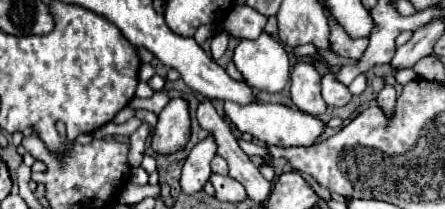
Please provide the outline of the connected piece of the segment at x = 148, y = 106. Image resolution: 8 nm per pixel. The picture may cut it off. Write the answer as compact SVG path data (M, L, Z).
M154 92L152 98L146 98L146 100L142 100L142 98L132 98L130 104L132 104L132 108L144 108L144 110L150 110L150 112L154 112L154 114L160 114L162 108L168 104L168 100L170 100L170 98L168 98L166 92Z

